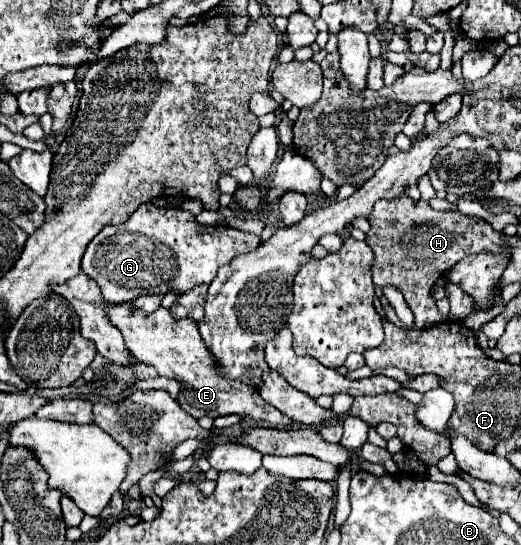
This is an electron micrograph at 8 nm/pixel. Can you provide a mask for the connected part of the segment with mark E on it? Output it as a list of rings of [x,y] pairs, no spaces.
[[[105,302],[103,310],[107,310],[109,322],[121,330],[125,338],[125,346],[131,350],[135,358],[155,366],[159,376],[175,378],[181,384],[183,396],[179,396],[179,404],[193,418],[203,418],[203,416],[217,418],[227,414],[241,414],[241,416],[251,416],[255,420],[267,420],[275,426],[287,426],[293,422],[273,406],[267,406],[267,402],[259,398],[259,392],[253,390],[253,386],[247,386],[239,380],[227,380],[215,370],[215,360],[211,352],[205,348],[195,320],[191,318],[177,320],[171,314],[171,310],[163,306],[159,306],[151,314],[145,314],[139,308],[135,308],[133,302],[123,302],[123,304]]]

